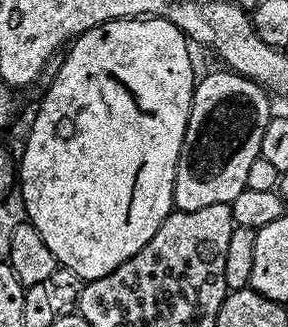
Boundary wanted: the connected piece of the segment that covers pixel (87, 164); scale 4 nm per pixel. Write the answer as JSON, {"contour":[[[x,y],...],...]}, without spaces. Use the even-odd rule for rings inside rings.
{"contour":[[[126,18],[123,20],[108,20],[99,26],[95,26],[91,30],[81,33],[68,45],[67,51],[64,53],[65,61],[61,64],[61,69],[53,76],[53,81],[49,84],[49,89],[45,92],[45,97],[41,100],[41,105],[37,108],[37,117],[33,120],[33,125],[29,128],[29,137],[25,140],[25,153],[22,154],[21,160],[19,156],[19,183],[21,186],[21,197],[25,203],[25,215],[28,223],[35,226],[35,230],[39,230],[39,238],[43,238],[43,242],[47,242],[47,250],[51,250],[51,254],[55,254],[58,265],[62,269],[70,268],[77,276],[82,276],[82,281],[88,282],[98,280],[107,274],[111,274],[123,262],[127,262],[127,258],[131,258],[139,250],[143,250],[143,246],[147,246],[147,242],[151,242],[151,238],[155,234],[155,230],[159,230],[159,226],[174,211],[173,207],[173,187],[175,186],[175,174],[177,173],[177,159],[179,158],[179,150],[183,146],[183,134],[185,127],[189,121],[189,111],[193,105],[193,90],[195,87],[195,75],[193,76],[193,60],[189,57],[190,41],[186,36],[178,30],[170,20],[160,18]]]}

